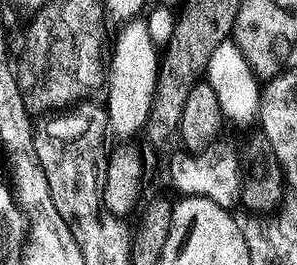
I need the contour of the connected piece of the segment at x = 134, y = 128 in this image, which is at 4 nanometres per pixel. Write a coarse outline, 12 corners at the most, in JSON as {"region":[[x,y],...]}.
{"region":[[146,18],[122,24],[105,71],[108,132],[144,130],[160,52]]}

